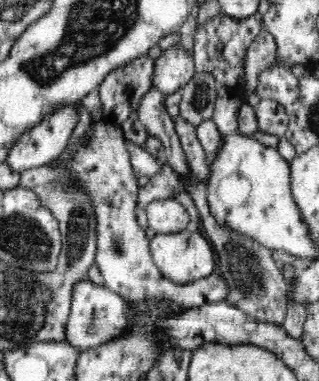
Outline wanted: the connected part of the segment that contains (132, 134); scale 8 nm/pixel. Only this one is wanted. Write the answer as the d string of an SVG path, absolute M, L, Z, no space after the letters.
M147 55L139 56L139 59L126 63L122 68L108 72L103 83L100 83L98 87L102 103L102 120L121 128L126 139L140 148L143 148L143 145L147 143L149 133L138 118L138 109L143 95L152 88L153 68L153 60Z

